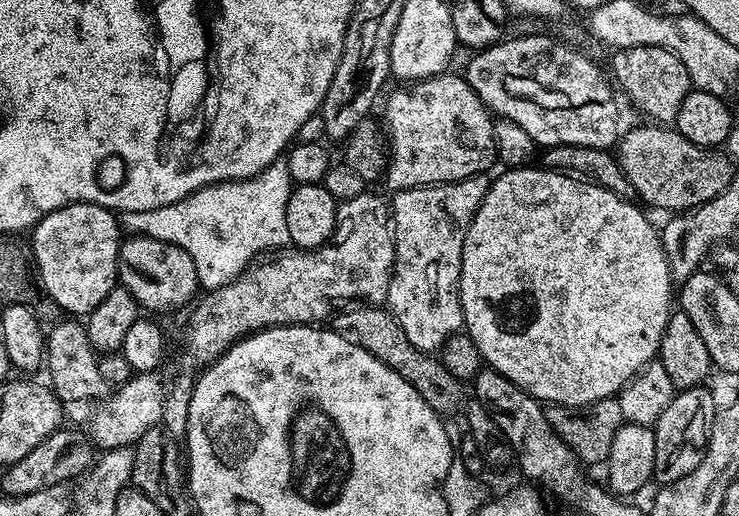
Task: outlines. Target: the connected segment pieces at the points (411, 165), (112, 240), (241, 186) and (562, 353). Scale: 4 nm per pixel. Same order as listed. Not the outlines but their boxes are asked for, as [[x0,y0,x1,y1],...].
[[384,74,497,193],[30,204,122,317],[126,162,293,288],[460,166,674,408]]

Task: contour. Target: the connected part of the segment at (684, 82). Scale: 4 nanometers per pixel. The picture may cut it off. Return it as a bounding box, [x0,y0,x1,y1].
[610,46,693,126]

